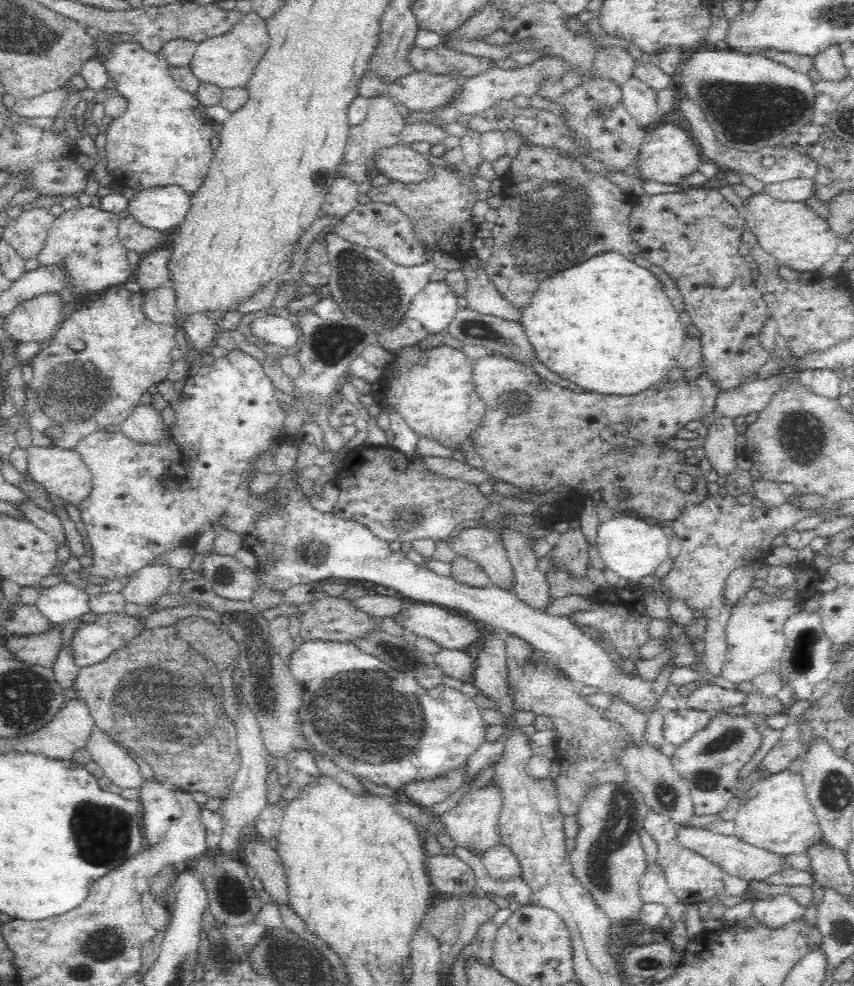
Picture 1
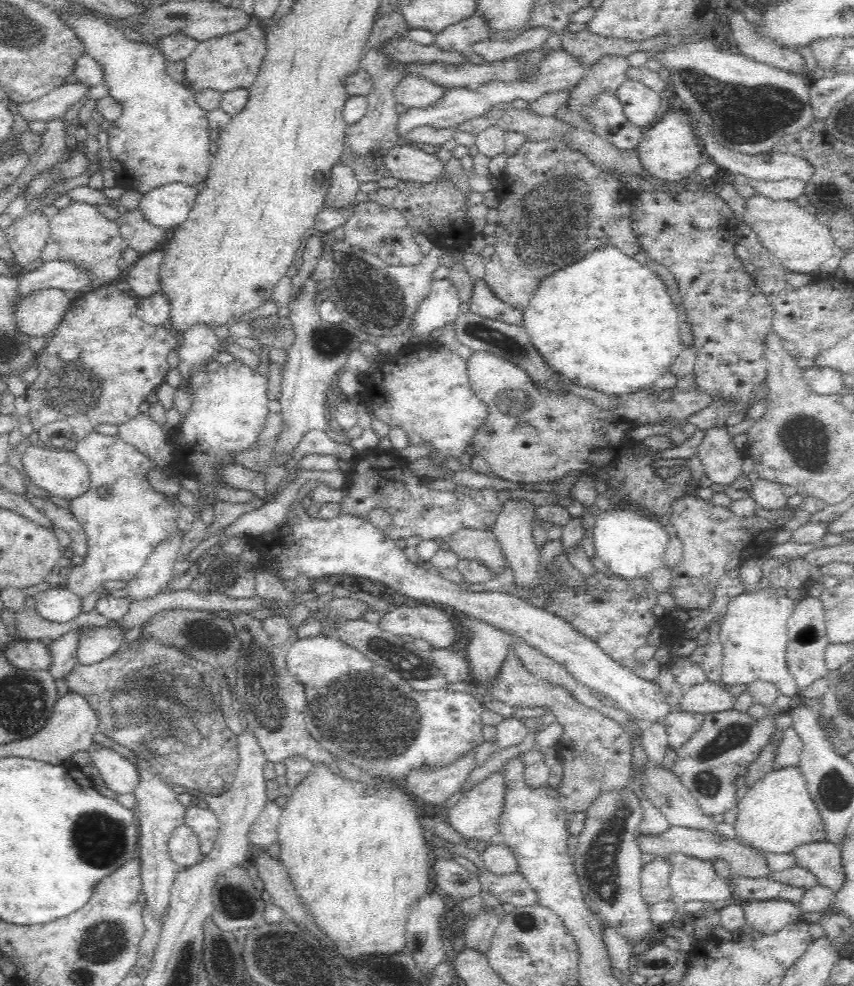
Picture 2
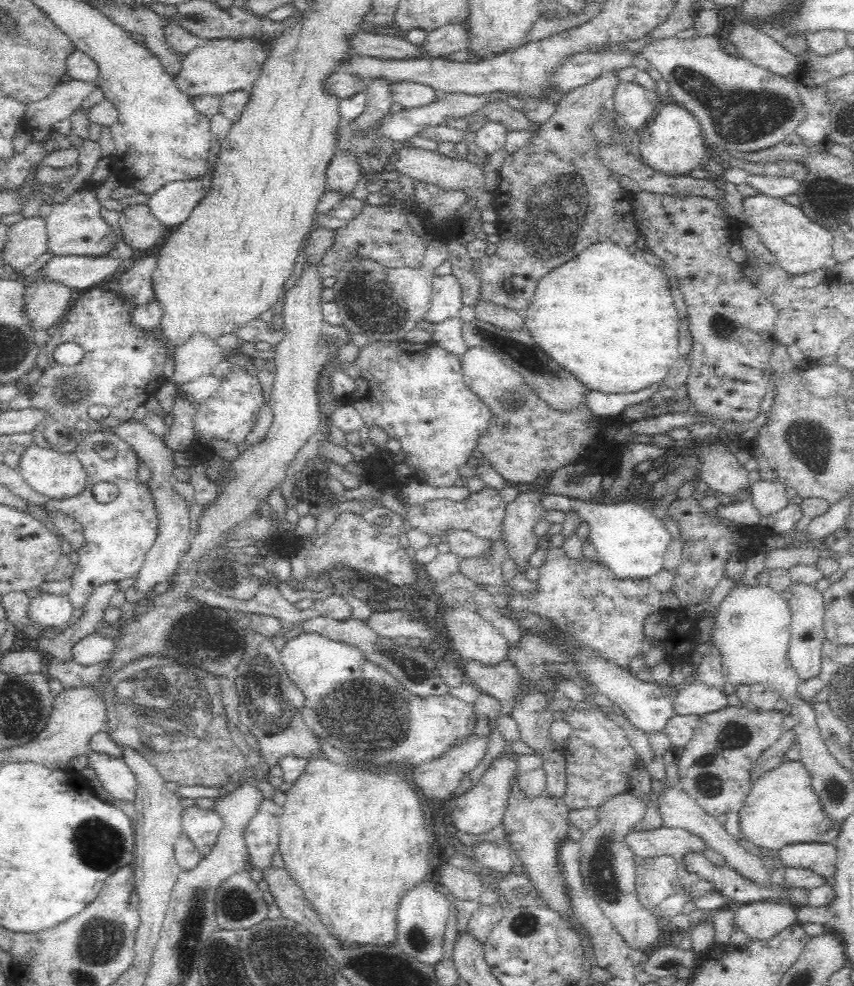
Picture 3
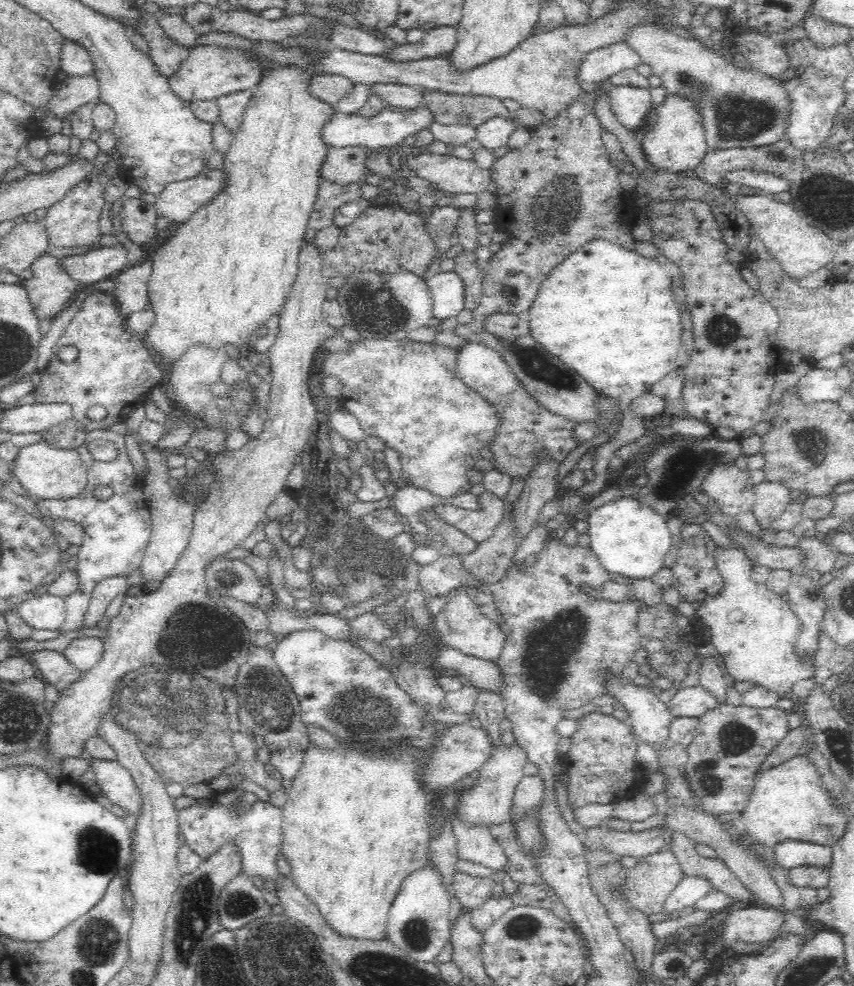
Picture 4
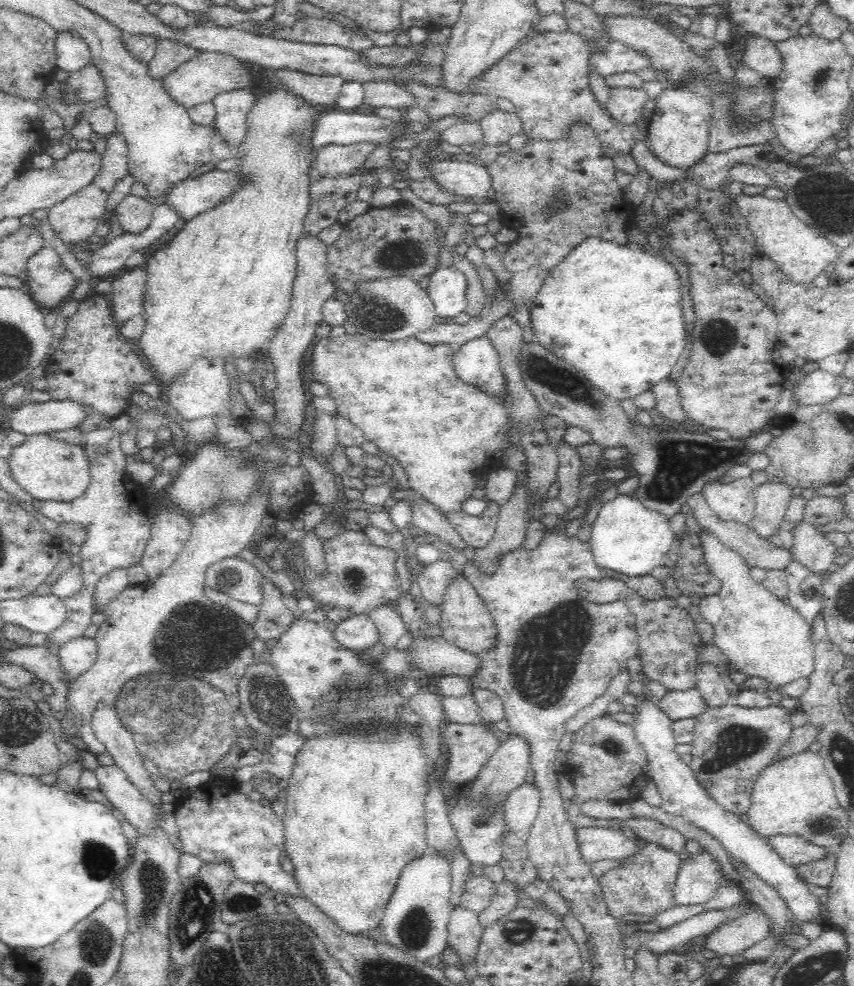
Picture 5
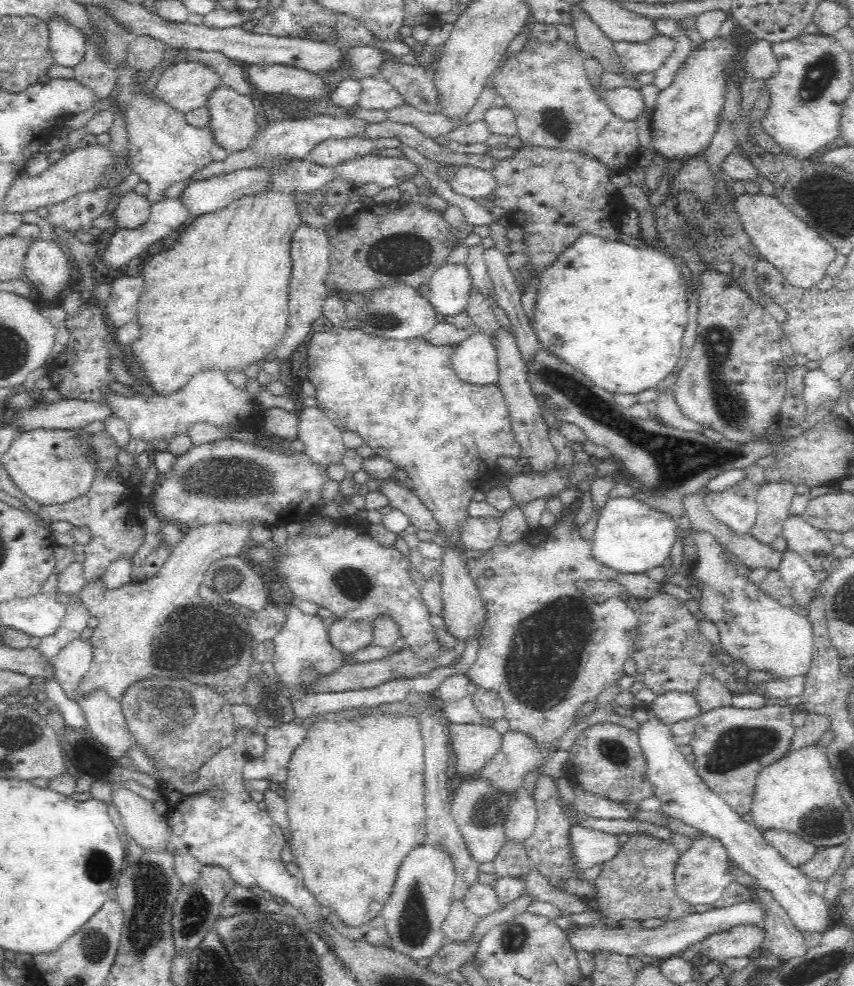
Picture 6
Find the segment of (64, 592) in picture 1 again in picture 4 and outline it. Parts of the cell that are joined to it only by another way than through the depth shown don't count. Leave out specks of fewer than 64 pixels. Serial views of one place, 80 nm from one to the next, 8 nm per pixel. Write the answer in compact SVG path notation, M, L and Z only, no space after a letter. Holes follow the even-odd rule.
M46 593L30 597L18 611L33 629L59 630L66 618L65 598Z

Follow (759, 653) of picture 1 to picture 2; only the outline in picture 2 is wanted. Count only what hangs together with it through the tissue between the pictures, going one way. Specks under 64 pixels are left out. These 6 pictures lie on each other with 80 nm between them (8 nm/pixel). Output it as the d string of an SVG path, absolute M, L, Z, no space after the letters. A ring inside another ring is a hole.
M772 586L758 592L744 592L728 602L719 634L723 646L722 684L748 685L756 679L764 679L774 682L780 694L790 697L798 694L796 681L785 663L786 621L794 610L796 600L779 596Z

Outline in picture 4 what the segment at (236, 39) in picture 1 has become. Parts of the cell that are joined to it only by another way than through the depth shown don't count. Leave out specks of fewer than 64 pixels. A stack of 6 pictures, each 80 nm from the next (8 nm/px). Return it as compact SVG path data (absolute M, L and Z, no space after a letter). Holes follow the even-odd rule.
M216 43L197 44L188 50L188 58L181 64L176 74L168 77L172 91L189 102L212 100L230 93L251 89L257 85L264 71L265 63L254 51L240 47L225 47Z

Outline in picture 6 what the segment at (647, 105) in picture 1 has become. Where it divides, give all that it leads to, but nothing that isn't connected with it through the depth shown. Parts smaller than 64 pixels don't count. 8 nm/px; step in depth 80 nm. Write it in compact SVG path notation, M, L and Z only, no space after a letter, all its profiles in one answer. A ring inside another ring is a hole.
M620 86L607 90L606 105L614 116L625 121L635 121L644 111L644 96L636 87Z

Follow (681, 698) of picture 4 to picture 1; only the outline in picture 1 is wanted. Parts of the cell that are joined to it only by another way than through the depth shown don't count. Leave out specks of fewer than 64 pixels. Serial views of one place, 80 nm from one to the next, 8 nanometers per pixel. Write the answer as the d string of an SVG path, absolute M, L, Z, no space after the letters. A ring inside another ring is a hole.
M706 682L686 697L687 708L706 710L711 713L731 706L743 706L748 702L748 693L738 689L725 689Z

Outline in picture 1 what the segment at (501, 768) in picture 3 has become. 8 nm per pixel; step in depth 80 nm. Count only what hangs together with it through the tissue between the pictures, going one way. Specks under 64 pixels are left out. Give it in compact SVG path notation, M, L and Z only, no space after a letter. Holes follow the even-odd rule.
M492 782L480 789L474 788L450 812L435 812L438 823L456 847L472 850L476 854L487 855L488 850L500 844L499 817L502 810L502 797L500 791L492 786Z

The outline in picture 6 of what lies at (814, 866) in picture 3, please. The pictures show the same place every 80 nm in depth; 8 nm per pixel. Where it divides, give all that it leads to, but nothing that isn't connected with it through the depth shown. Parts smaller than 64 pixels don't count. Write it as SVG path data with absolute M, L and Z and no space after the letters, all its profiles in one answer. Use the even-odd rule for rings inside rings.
M772 830L763 834L770 844L791 866L800 867L812 860L819 848L805 842L797 834L789 831Z

